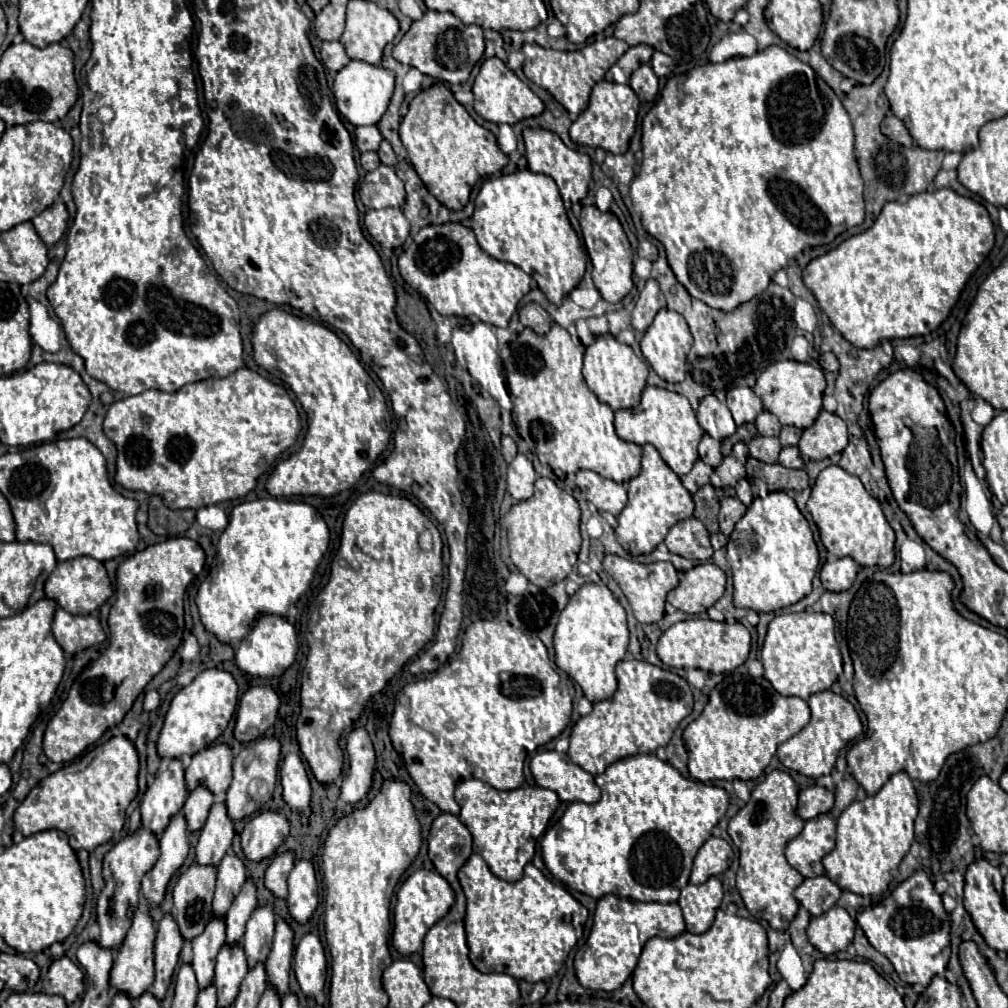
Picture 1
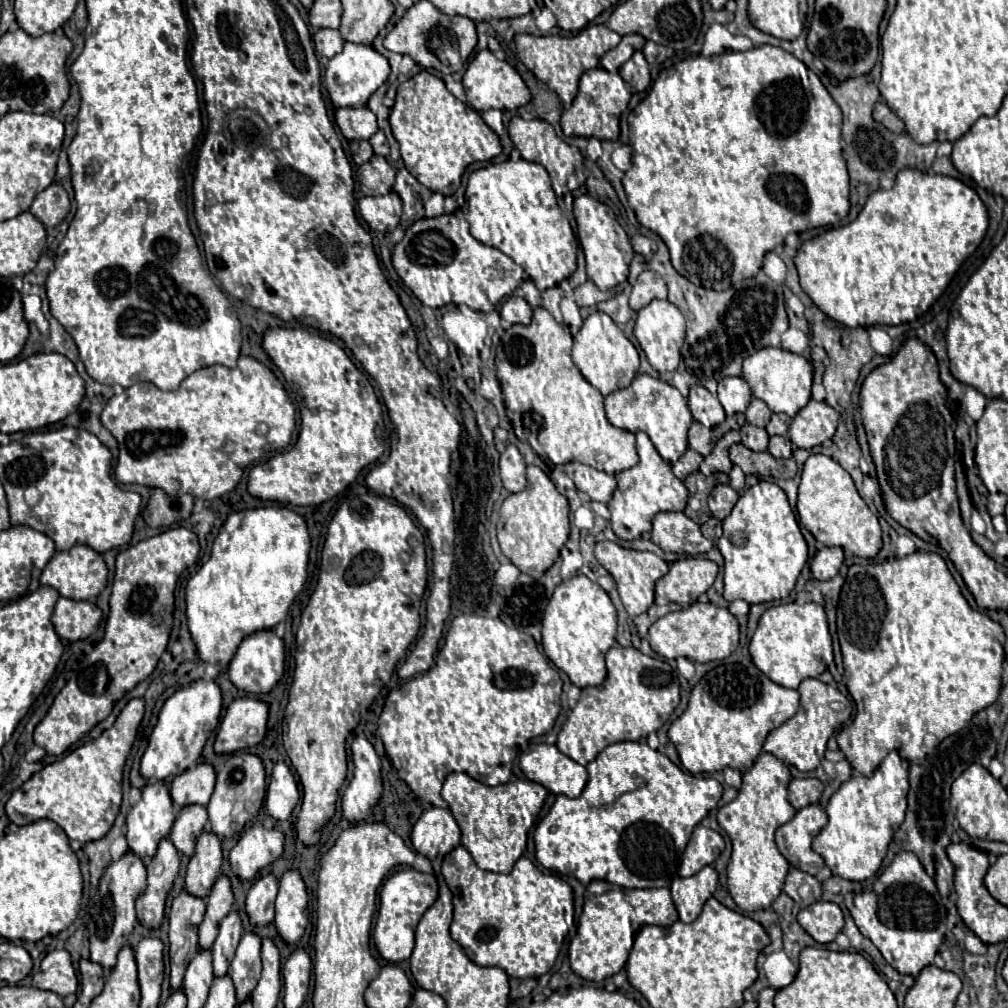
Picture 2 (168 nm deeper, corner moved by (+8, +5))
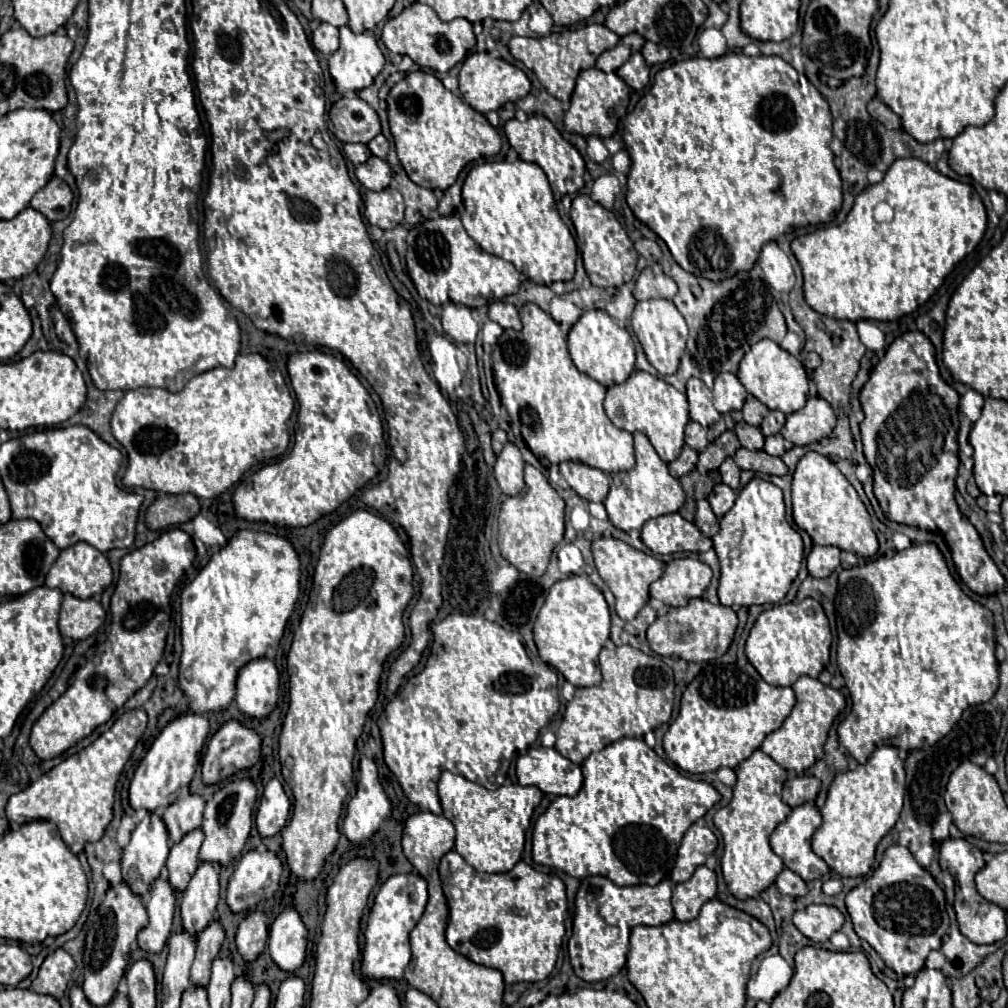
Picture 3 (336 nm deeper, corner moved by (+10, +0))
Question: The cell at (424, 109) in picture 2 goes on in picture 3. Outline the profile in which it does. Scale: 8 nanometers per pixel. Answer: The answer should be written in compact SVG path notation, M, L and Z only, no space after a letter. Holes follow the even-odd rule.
M422 70L406 74L406 78L390 90L388 120L390 120L390 132L394 136L400 164L404 166L408 178L414 184L428 188L428 190L448 190L456 182L460 170L468 162L480 160L484 156L490 158L490 156L496 156L500 152L502 140L500 140L498 130L494 130L480 112L476 112L464 100L454 96L450 90L446 90L436 76L422 72Z

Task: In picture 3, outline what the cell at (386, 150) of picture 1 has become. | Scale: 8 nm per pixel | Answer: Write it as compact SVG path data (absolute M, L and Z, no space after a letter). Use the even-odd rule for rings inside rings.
M378 134L376 138L372 138L372 140L368 142L368 148L370 148L370 152L372 152L374 156L386 160L386 156L388 156L388 140L384 138L384 134Z

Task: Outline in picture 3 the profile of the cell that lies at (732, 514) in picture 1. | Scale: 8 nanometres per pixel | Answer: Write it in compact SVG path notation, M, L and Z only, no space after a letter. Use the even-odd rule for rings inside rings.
M716 484L714 490L712 490L712 494L708 496L708 502L710 502L710 506L712 506L712 512L714 512L718 518L722 518L722 516L734 506L734 502L736 502L736 492L734 492L730 486L726 486L726 484Z

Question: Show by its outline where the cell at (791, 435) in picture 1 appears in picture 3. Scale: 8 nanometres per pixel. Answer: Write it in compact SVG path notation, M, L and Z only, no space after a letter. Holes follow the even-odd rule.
M774 410L774 412L768 412L766 420L762 420L760 424L760 430L764 436L772 436L772 434L778 434L786 424L786 414Z

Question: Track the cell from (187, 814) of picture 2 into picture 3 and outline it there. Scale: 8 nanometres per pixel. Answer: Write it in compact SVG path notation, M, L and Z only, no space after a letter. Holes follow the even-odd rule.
M200 828L188 832L180 842L172 844L170 856L166 862L168 882L174 890L184 890L198 868L198 850L202 844L204 832Z

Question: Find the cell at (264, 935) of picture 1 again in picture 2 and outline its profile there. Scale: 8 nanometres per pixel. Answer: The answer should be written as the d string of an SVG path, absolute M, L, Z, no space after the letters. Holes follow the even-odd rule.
M244 933L240 939L240 945L236 949L236 955L230 965L230 979L236 987L236 1001L238 1005L248 999L260 979L260 937L256 933Z

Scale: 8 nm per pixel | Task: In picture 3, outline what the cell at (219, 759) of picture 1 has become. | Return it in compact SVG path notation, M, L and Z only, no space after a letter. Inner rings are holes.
M188 792L186 796L178 798L174 804L170 804L164 814L162 820L168 828L170 840L178 842L186 832L198 828L202 824L202 812L204 812L204 798L200 794Z

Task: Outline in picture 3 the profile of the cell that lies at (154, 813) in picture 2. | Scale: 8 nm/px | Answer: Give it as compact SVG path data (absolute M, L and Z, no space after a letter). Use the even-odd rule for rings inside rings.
M146 812L146 816L136 824L130 842L122 852L122 876L124 882L134 888L140 896L148 890L148 886L160 876L168 858L168 830L164 820L156 812Z

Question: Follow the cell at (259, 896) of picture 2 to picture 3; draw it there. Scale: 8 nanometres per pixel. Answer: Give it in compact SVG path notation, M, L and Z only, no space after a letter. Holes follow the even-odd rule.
M252 910L240 922L236 934L238 952L246 960L254 960L266 946L268 940L268 916L262 910Z

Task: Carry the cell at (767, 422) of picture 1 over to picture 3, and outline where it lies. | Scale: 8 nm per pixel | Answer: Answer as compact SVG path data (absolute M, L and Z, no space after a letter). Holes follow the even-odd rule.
M748 396L746 402L744 402L744 408L742 408L744 422L748 422L750 426L760 426L762 418L764 418L768 412L770 412L770 410L768 410L760 400L756 400L754 396Z

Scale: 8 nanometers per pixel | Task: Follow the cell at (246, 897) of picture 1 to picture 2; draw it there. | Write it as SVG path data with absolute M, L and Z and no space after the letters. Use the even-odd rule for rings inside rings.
M232 909L224 921L220 923L218 937L212 947L212 967L214 975L228 975L230 961L234 957L234 951L238 947L238 941L242 937L242 921L238 915L238 909Z

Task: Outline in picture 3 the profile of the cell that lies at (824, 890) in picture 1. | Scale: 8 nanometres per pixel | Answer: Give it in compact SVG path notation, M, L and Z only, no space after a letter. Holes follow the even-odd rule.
M784 868L778 878L776 878L776 888L780 894L784 896L790 896L790 898L800 898L800 896L806 896L808 894L808 884L792 870Z

